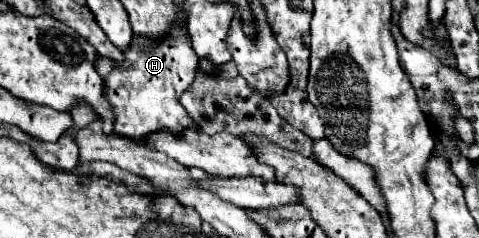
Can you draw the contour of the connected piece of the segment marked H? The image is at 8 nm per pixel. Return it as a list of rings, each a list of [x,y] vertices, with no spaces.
[[[181,26],[171,30],[171,36],[163,42],[135,42],[129,52],[125,52],[123,64],[113,64],[113,60],[97,58],[97,72],[103,78],[103,94],[115,114],[115,132],[135,142],[145,142],[149,134],[159,130],[169,130],[171,134],[183,134],[187,128],[199,128],[195,120],[181,106],[179,98],[183,92],[191,90],[197,74],[199,56],[193,52],[189,38],[183,34]]]

